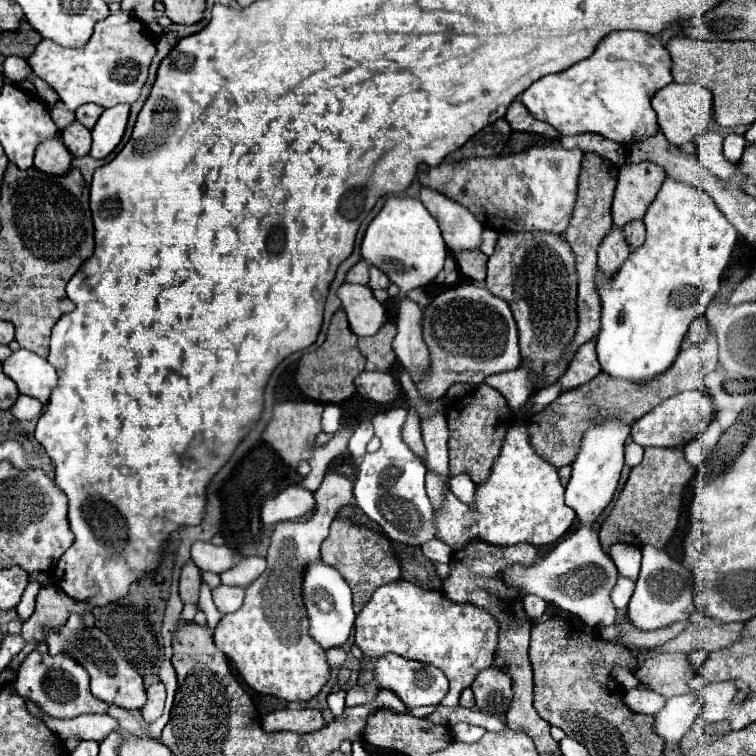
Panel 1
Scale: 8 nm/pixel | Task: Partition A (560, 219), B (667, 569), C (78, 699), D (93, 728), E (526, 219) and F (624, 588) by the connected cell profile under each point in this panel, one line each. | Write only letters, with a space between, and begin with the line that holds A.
A E
B
C
D
F

